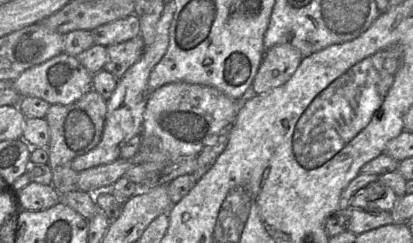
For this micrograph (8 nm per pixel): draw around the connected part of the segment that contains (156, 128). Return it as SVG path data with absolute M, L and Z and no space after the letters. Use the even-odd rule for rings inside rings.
M174 82L174 83L165 84L161 87L159 87L158 89L156 89L155 91L150 92L149 97L147 99L145 111L143 113L142 130L145 133L147 133L148 135L157 136L161 140L163 148L168 153L169 162L171 162L173 160L177 160L181 156L197 156L202 151L202 149L211 140L216 138L216 136L221 131L228 130L228 135L229 135L229 128L235 120L235 117L237 115L237 111L239 110L240 103L242 103L242 100L233 100L214 87L198 85L198 84L190 84L190 83L186 83L186 82Z

